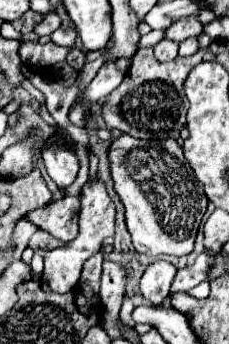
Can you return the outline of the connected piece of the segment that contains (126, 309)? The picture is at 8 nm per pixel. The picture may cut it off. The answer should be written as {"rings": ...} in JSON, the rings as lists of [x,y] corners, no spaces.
{"rings":[[[125,296],[125,302],[121,306],[121,322],[127,326],[127,328],[135,328],[135,322],[131,320],[131,314],[133,314],[133,304],[129,300],[129,296]]]}

